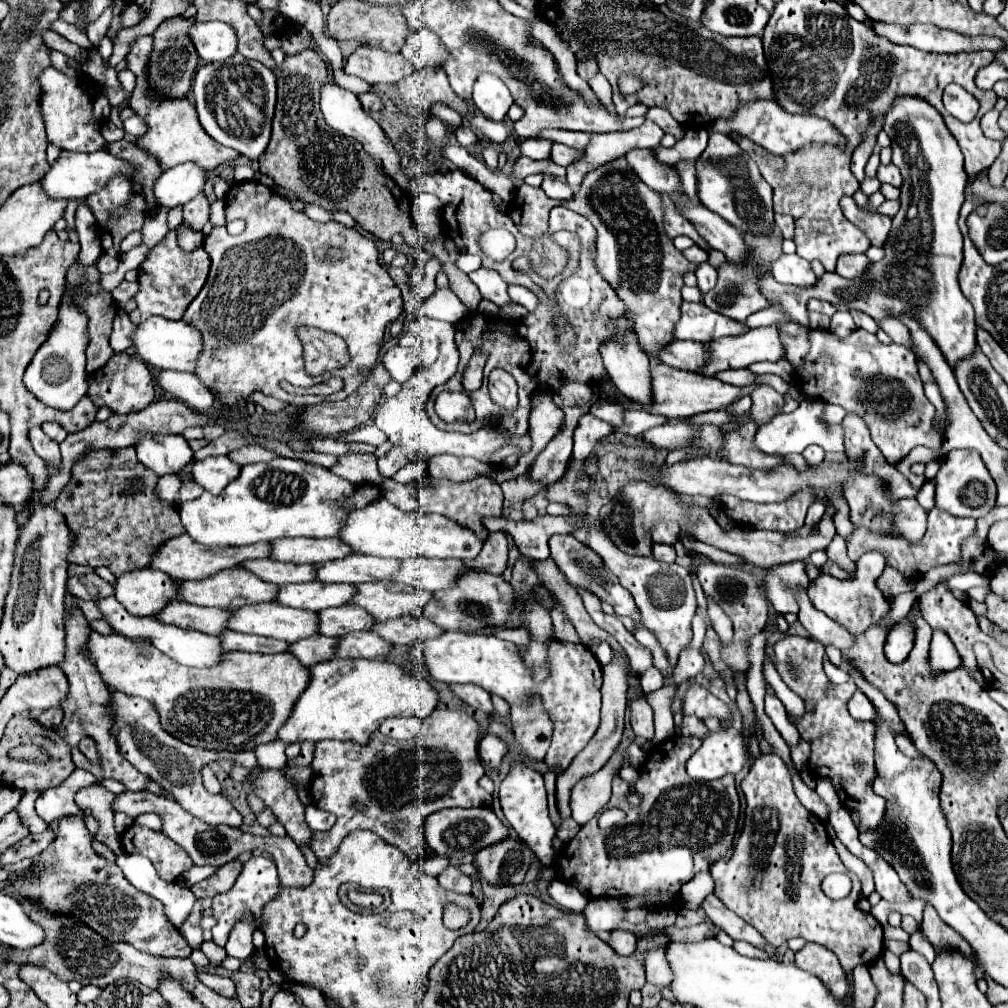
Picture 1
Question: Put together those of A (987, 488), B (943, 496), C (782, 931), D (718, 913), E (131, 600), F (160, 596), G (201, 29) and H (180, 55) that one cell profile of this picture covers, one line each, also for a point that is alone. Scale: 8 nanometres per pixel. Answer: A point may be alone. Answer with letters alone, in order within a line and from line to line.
A B
C
D
E F
G
H

